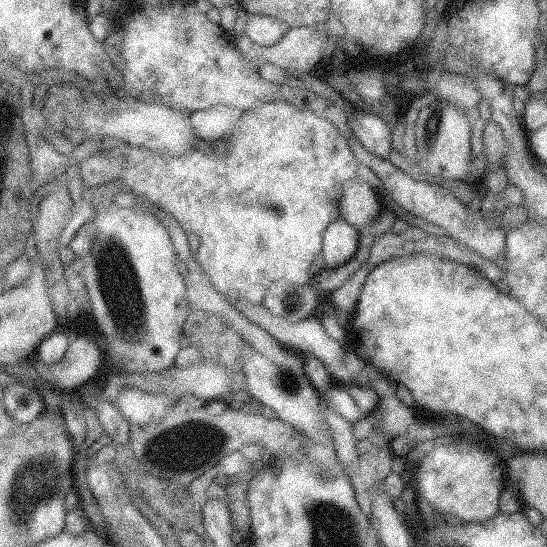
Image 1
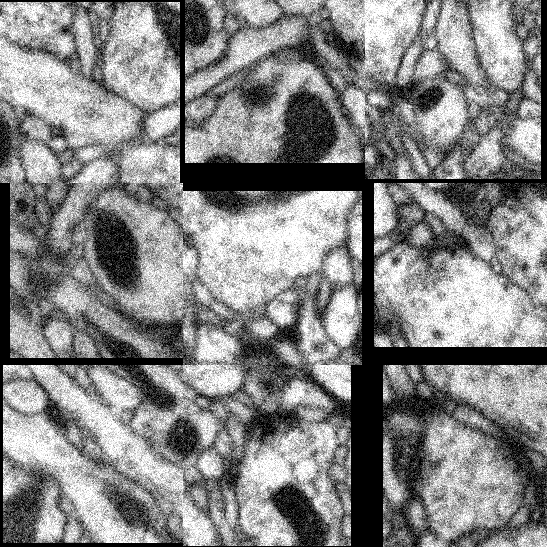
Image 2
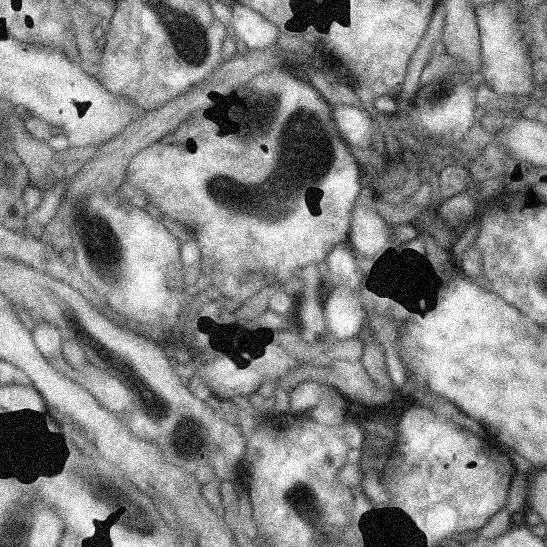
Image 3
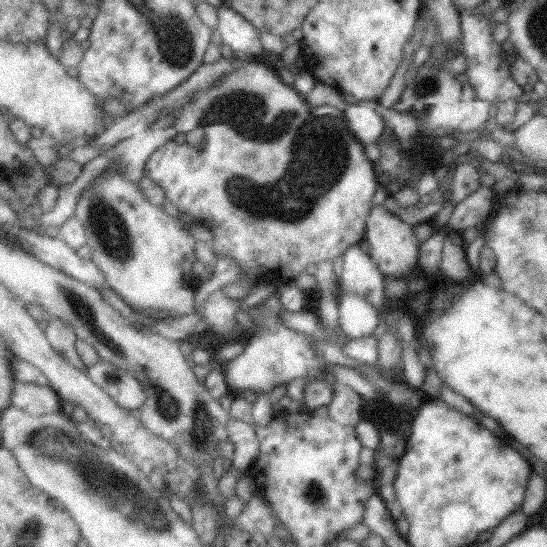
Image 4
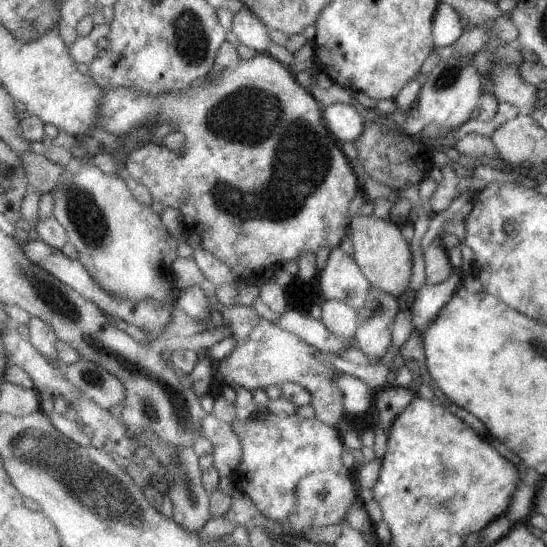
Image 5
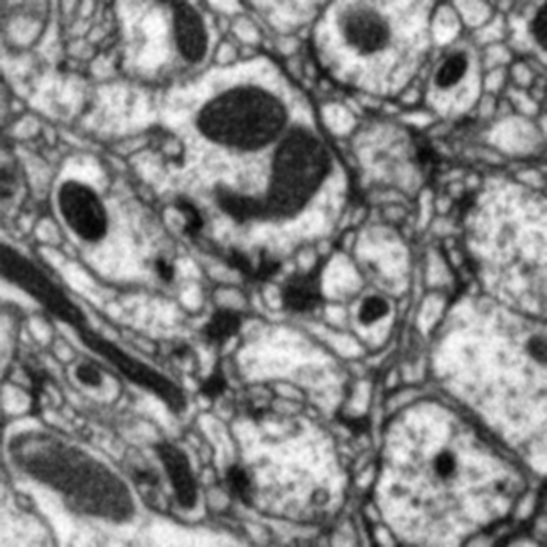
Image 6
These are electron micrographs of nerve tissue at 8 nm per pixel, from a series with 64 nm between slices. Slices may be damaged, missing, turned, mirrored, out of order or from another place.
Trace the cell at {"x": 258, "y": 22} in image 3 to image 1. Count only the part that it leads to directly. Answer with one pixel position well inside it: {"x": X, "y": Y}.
{"x": 267, "y": 31}

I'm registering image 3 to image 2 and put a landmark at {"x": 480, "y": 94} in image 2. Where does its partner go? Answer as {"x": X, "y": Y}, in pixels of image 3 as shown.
{"x": 487, "y": 98}

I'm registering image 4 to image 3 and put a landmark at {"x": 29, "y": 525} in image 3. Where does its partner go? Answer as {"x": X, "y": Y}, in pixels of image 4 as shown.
{"x": 45, "y": 524}

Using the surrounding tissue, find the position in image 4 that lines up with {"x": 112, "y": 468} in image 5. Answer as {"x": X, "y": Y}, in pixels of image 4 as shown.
{"x": 128, "y": 467}

